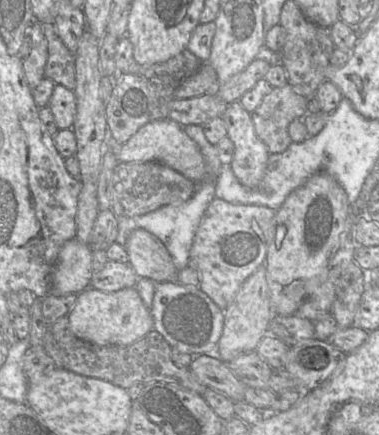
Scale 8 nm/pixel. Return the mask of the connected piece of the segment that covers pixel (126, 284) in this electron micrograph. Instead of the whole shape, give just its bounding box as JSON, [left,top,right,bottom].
[90,260,139,292]

